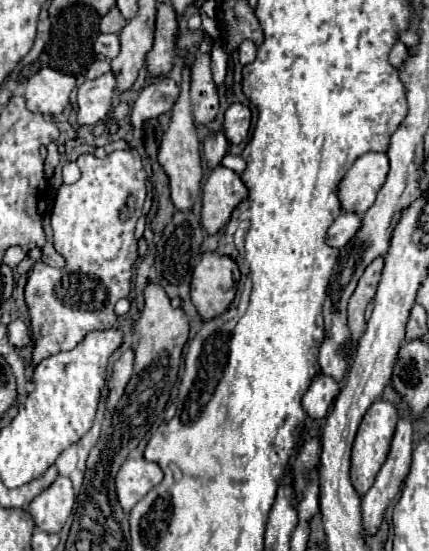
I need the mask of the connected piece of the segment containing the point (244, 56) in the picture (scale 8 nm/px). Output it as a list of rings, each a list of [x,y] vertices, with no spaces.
[[[243,41],[239,45],[239,61],[241,65],[247,65],[247,63],[253,63],[255,61],[255,53],[257,53],[257,47],[253,41]]]

